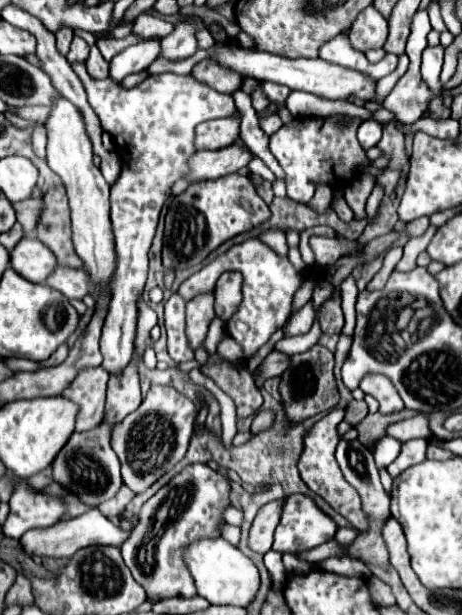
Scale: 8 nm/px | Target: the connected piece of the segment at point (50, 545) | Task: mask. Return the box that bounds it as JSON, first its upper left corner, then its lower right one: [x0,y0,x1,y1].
[21,508,129,558]

